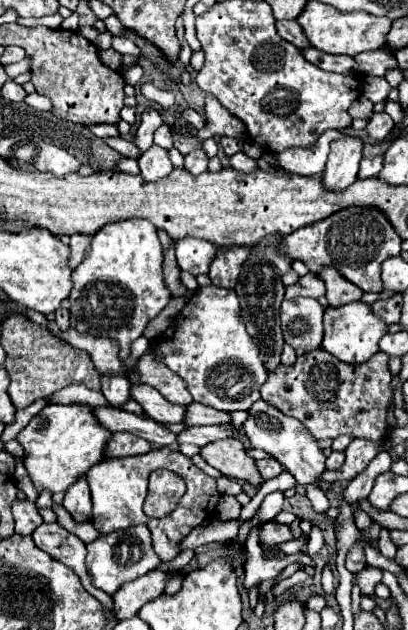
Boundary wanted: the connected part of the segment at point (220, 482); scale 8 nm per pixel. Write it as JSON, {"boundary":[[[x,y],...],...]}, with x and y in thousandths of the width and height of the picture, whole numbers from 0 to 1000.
{"boundary":[[[542,754],[542,757],[532,760],[532,776],[537,776],[542,783],[564,787],[581,787],[586,783],[596,783],[591,770],[586,770],[581,763],[571,763],[566,757],[551,757],[551,754]]]}

